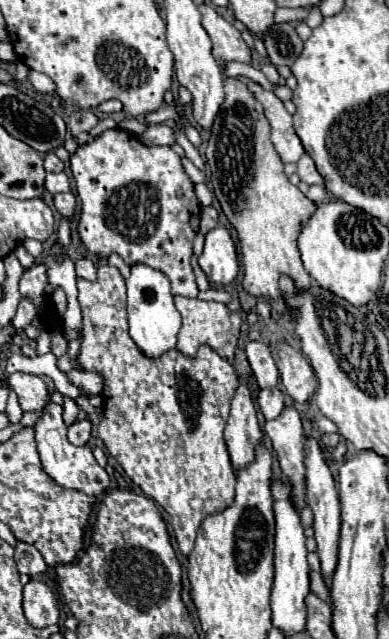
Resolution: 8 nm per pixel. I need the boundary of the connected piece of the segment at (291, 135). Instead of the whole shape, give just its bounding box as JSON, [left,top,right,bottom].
[240,77,306,163]

